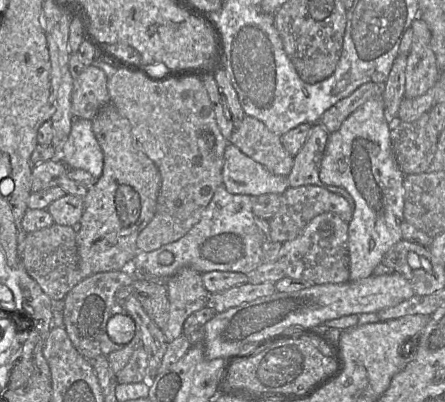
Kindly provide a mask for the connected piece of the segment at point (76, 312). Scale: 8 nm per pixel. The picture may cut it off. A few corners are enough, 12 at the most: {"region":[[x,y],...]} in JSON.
{"region":[[128,270],[83,278],[65,296],[63,326],[88,360],[141,345],[136,325],[127,345],[107,322],[127,314],[116,301],[132,285]]}

